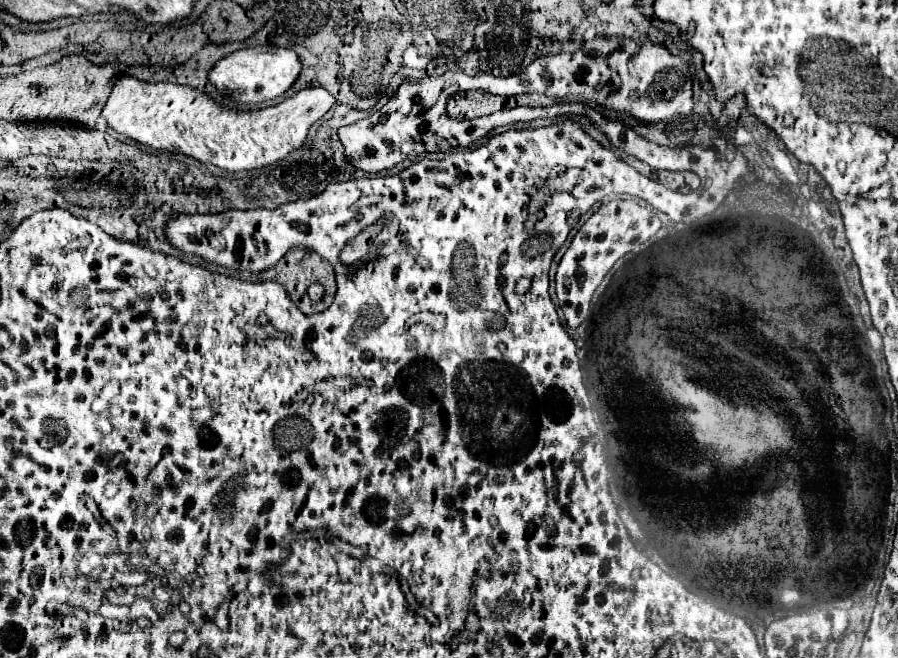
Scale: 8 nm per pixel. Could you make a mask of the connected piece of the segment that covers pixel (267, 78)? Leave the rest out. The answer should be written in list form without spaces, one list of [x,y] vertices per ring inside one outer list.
[[[255,46],[237,50],[215,64],[209,72],[211,82],[219,92],[229,94],[239,104],[261,104],[285,94],[301,72],[301,60],[293,48],[277,46]]]

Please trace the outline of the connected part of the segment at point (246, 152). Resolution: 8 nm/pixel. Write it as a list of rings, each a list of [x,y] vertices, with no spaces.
[[[127,74],[113,86],[101,116],[115,132],[129,136],[143,146],[183,152],[199,162],[237,172],[269,166],[301,148],[311,124],[323,118],[333,104],[335,98],[325,88],[307,88],[277,106],[233,110],[219,106],[209,94],[197,88],[173,82],[151,84]]]

